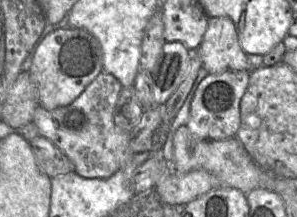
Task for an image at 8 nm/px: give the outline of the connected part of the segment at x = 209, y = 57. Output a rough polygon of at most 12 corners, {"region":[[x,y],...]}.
{"region":[[229,17],[194,51],[208,73],[255,68]]}

